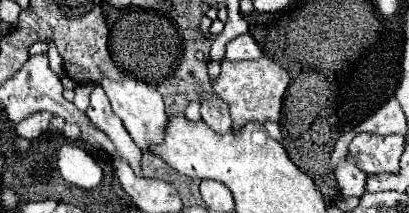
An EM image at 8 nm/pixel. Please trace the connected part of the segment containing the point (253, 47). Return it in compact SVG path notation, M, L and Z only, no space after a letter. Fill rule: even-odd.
M244 33L236 39L232 39L226 47L226 59L230 61L242 61L242 59L260 59L264 57L262 45L254 39L252 33Z

